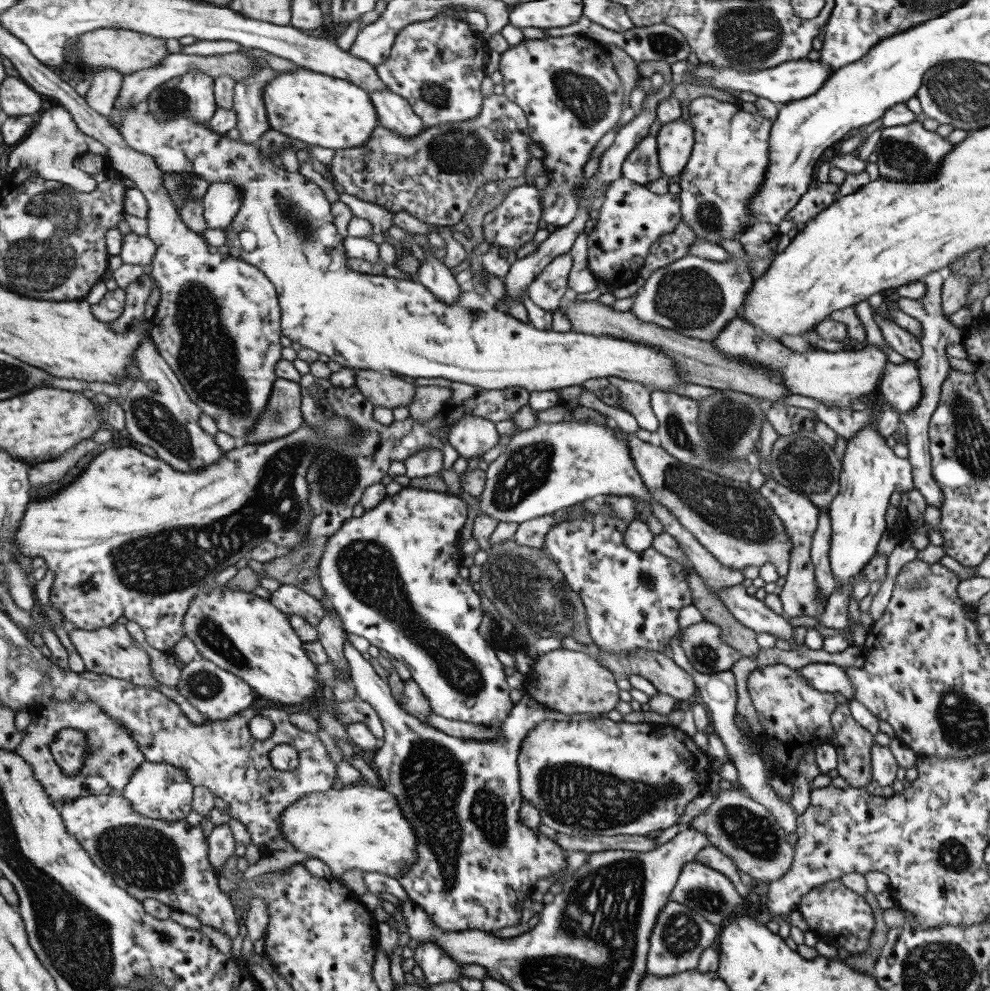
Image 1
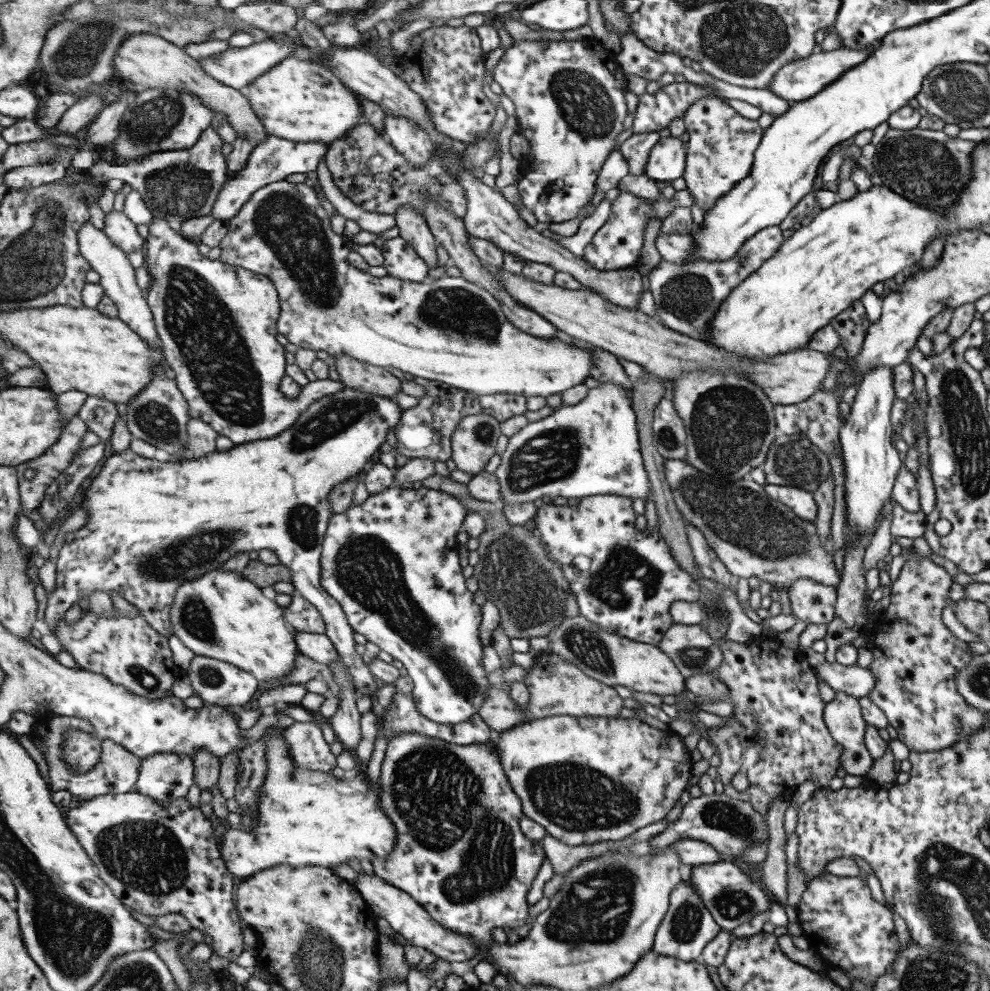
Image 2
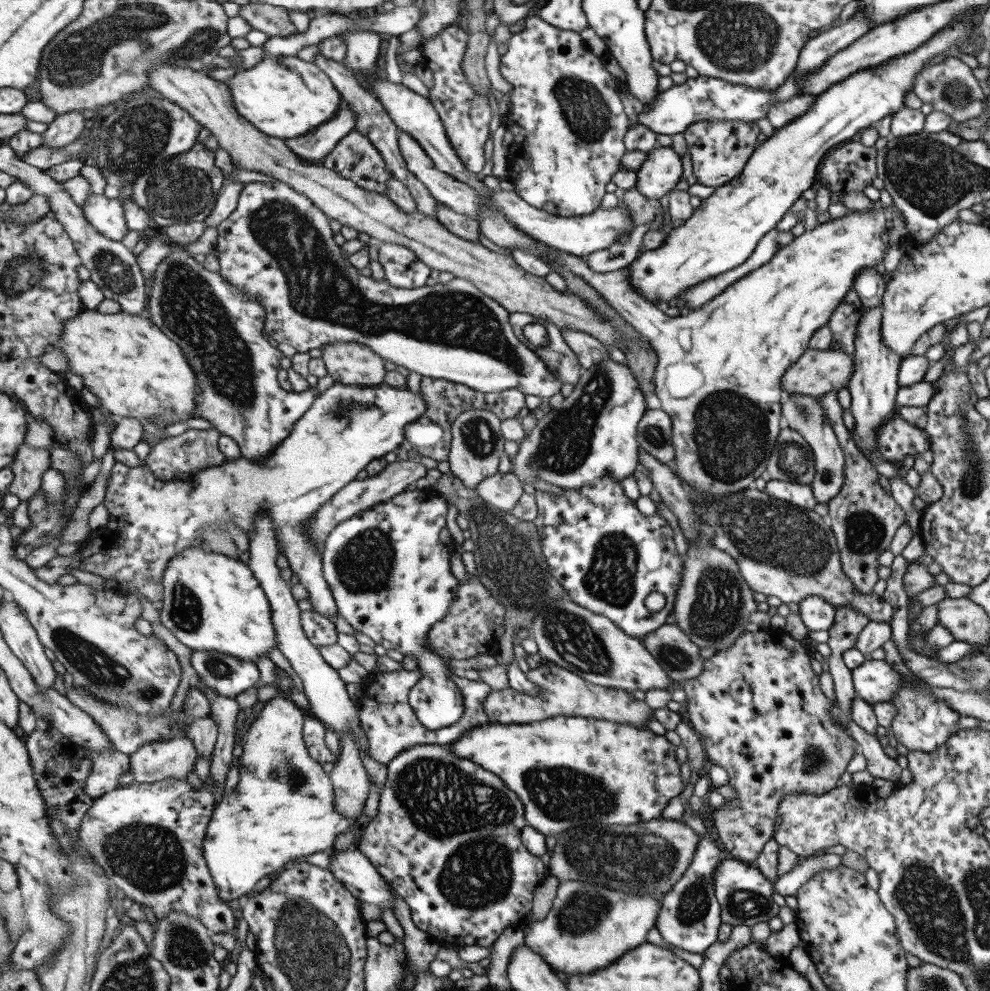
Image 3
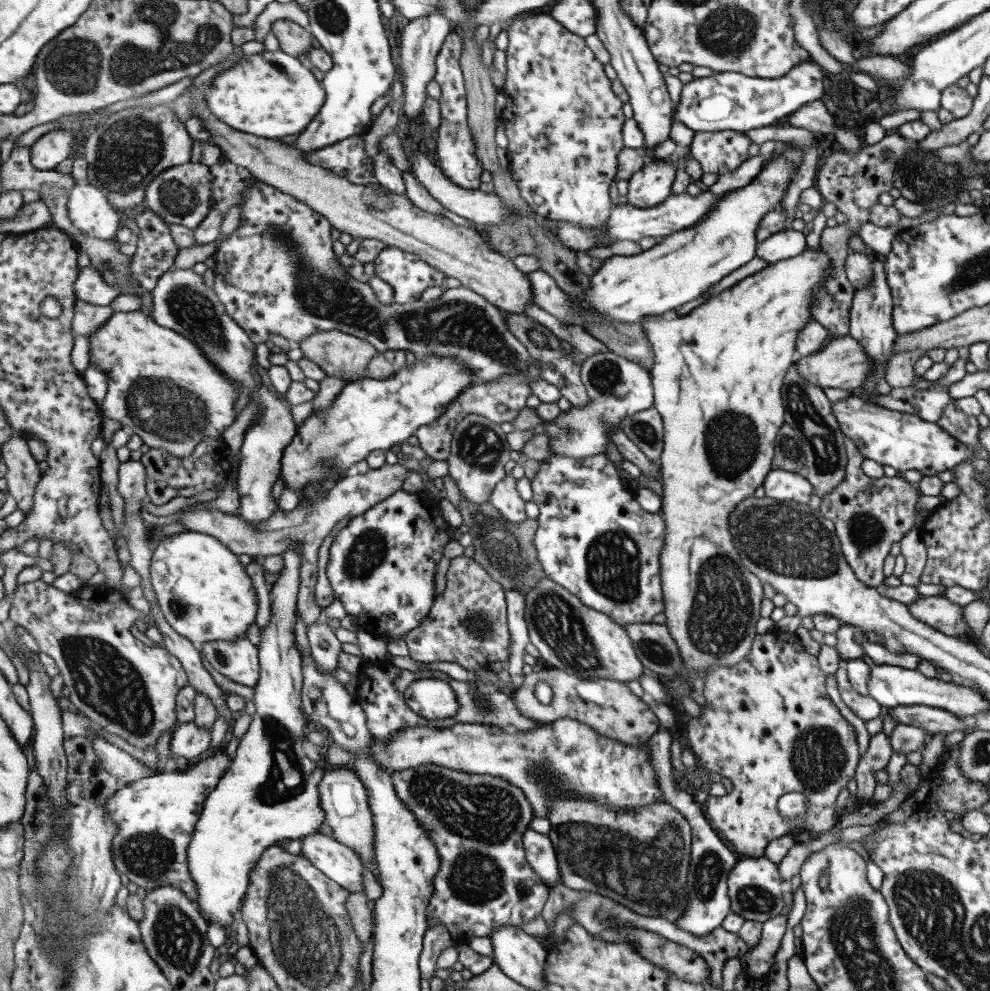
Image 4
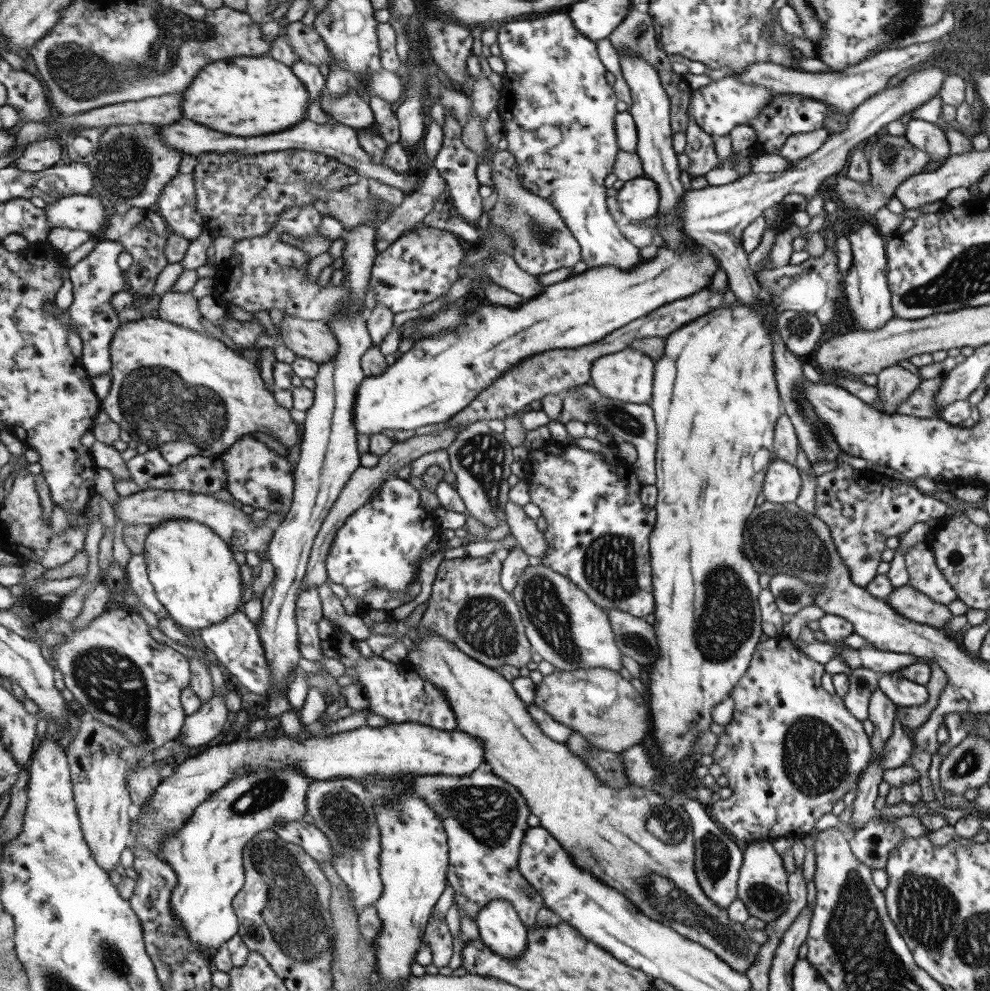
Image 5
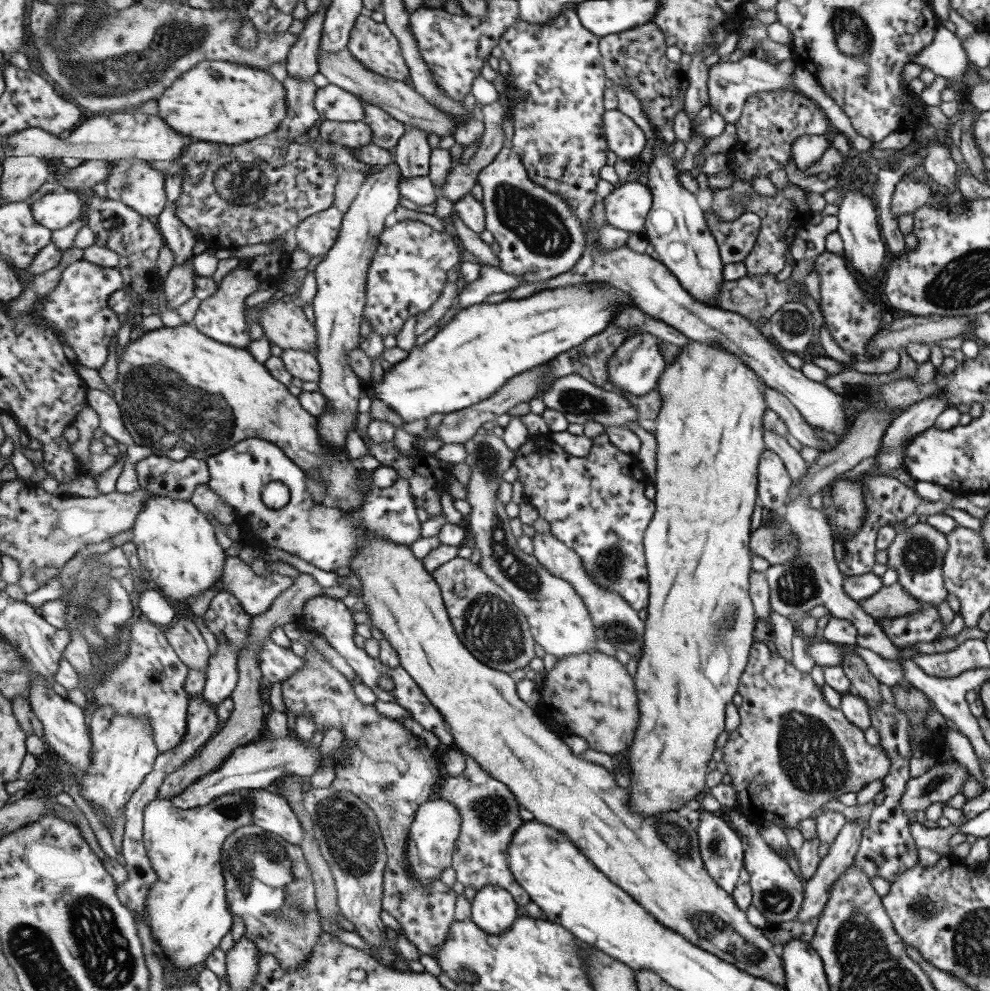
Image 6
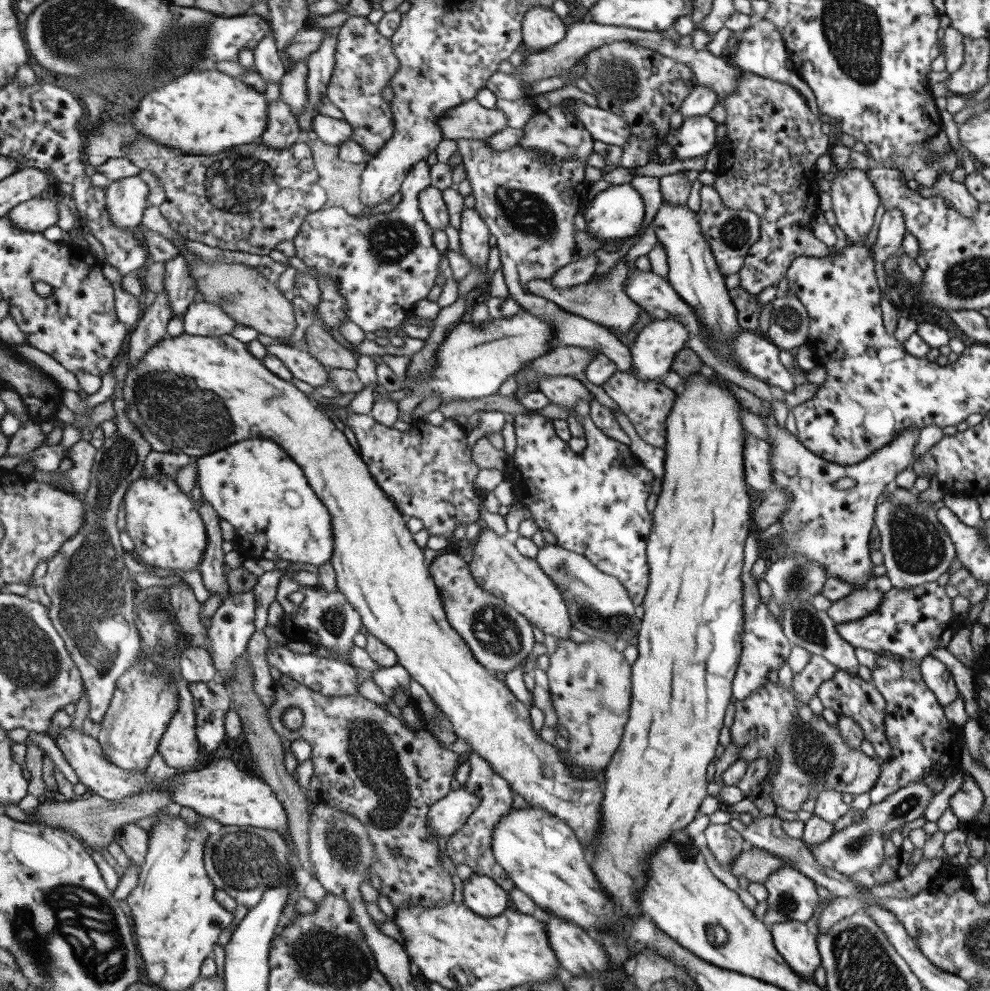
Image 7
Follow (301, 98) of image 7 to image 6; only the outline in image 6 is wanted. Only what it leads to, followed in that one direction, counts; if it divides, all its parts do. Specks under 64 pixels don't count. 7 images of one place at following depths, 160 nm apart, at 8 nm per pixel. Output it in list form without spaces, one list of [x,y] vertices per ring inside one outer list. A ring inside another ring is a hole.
[[[321,6],[308,16],[305,30],[299,35],[297,45],[293,46],[287,62],[287,71],[293,78],[309,80],[320,73],[319,50],[323,40],[323,28],[329,6]]]

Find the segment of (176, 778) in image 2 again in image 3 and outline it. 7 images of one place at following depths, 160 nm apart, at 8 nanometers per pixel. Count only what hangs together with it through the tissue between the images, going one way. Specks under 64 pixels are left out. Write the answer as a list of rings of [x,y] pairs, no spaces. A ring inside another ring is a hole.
[[[187,734],[168,741],[145,744],[130,755],[132,774],[137,783],[152,783],[168,778],[187,780],[200,754]]]

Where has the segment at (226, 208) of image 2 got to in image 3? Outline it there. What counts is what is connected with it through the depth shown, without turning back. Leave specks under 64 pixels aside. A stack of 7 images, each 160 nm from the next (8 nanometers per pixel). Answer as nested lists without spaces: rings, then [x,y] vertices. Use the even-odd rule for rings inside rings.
[[[343,98],[343,103],[340,104],[338,113],[331,118],[331,122],[311,130],[300,139],[287,139],[286,142],[304,161],[319,165],[356,127],[357,113]]]

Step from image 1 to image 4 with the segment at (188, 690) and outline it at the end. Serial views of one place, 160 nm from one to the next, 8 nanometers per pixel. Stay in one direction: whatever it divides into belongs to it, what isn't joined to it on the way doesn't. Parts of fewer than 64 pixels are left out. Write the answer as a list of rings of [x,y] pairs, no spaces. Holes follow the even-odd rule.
[[[239,637],[234,641],[212,640],[200,646],[211,666],[239,684],[256,687],[260,681],[260,649],[251,640]]]

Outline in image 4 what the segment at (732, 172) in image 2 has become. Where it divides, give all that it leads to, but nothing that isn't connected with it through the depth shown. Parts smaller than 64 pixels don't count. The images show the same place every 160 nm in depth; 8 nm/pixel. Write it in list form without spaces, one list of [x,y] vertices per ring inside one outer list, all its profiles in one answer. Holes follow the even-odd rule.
[[[727,130],[718,132],[694,132],[691,143],[688,145],[690,156],[695,159],[703,173],[715,173],[717,177],[736,169],[747,158],[749,139],[742,133]]]

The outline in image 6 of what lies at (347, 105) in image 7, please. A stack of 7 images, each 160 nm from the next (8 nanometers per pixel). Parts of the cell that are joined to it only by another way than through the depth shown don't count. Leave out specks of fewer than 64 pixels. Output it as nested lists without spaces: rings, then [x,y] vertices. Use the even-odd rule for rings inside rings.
[[[368,12],[357,18],[348,50],[367,69],[377,74],[401,81],[410,76],[397,36],[385,22],[379,24],[370,18]],[[363,101],[364,106],[364,122],[371,127],[373,131],[373,143],[381,148],[395,150],[399,141],[405,137],[408,126],[403,122],[393,118],[389,111],[383,110],[375,103]]]

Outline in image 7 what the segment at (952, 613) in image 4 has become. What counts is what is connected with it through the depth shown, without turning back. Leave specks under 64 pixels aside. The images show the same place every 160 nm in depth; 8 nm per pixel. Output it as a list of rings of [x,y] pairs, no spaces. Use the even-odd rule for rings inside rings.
[[[857,588],[848,595],[841,600],[833,601],[825,612],[834,624],[858,620],[875,612],[883,598],[882,592],[876,588]]]

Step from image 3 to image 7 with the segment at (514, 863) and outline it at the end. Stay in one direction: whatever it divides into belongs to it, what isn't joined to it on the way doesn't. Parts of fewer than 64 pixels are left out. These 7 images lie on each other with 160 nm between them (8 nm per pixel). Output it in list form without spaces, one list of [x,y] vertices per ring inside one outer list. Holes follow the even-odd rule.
[[[471,752],[471,778],[467,782],[467,788],[477,793],[481,798],[479,808],[469,818],[469,823],[463,825],[454,835],[451,835],[446,845],[447,854],[453,864],[466,864],[473,868],[474,872],[480,875],[489,875],[494,878],[505,890],[510,891],[516,887],[508,871],[497,862],[493,852],[492,840],[494,828],[513,809],[513,788],[510,782],[500,775],[496,768],[485,760],[479,753]]]

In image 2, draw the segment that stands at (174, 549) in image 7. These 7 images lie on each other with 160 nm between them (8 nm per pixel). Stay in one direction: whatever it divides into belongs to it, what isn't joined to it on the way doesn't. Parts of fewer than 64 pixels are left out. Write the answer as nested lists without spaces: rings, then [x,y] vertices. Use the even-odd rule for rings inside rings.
[[[221,568],[184,582],[177,589],[177,598],[171,610],[174,634],[193,653],[233,663],[252,672],[260,682],[283,681],[291,674],[299,656],[296,635],[285,618],[284,608],[263,594],[260,586],[248,579],[243,572]]]

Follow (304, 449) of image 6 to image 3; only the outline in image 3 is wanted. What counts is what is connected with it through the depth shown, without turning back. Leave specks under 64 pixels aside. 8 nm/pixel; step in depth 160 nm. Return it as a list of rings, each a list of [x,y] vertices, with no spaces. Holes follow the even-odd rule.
[[[83,310],[72,320],[66,320],[64,336],[59,345],[64,346],[68,362],[68,370],[61,372],[65,378],[68,371],[82,377],[84,388],[89,387],[92,393],[100,398],[100,406],[114,415],[137,418],[162,418],[170,424],[182,419],[189,420],[198,410],[198,394],[202,392],[198,374],[187,355],[176,339],[171,338],[157,326],[148,315],[134,315],[121,310],[117,314],[103,314],[100,310]]]

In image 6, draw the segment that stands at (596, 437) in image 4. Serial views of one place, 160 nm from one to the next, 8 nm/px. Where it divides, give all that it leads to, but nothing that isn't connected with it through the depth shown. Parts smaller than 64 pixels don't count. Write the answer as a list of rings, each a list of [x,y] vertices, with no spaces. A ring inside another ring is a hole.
[[[641,332],[627,337],[608,359],[606,366],[608,386],[617,387],[634,395],[642,395],[658,386],[663,369],[667,365],[660,353],[658,338],[655,335]]]

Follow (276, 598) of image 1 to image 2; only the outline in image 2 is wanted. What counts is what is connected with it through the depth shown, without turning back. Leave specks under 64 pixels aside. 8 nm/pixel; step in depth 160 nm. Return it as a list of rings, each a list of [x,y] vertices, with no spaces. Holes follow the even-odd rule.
[[[299,591],[292,595],[291,604],[284,609],[284,614],[293,630],[326,632],[326,622],[321,612],[313,604],[310,604]]]

